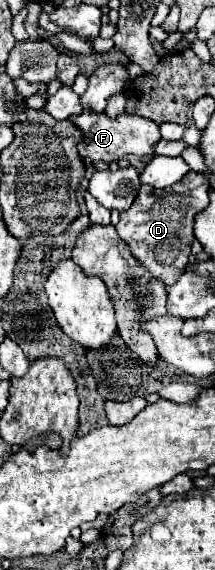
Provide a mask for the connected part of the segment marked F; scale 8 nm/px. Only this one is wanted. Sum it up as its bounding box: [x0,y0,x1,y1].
[69,110,161,164]

